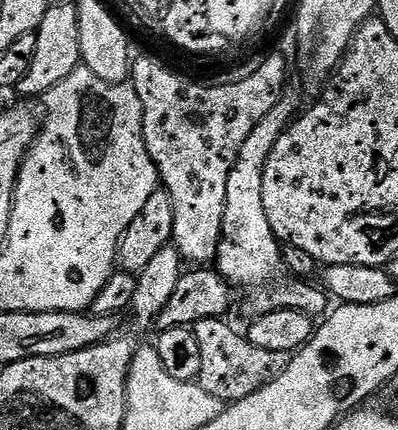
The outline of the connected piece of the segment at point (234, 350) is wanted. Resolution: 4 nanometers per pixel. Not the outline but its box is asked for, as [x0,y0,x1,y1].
[194,317,293,403]

